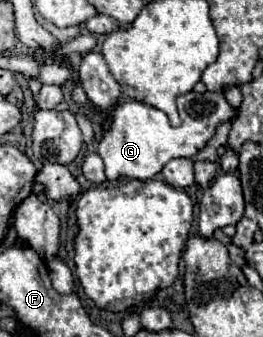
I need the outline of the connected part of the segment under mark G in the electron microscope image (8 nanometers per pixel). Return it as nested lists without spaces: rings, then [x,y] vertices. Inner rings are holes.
[[[189,92],[177,98],[177,112],[181,116],[179,126],[171,126],[165,112],[143,104],[143,102],[123,102],[113,112],[113,126],[107,130],[97,144],[97,154],[105,162],[105,174],[109,182],[117,178],[137,178],[149,180],[163,170],[171,158],[191,158],[197,154],[217,132],[217,126],[223,122],[233,122],[237,110],[225,100],[221,92]]]

